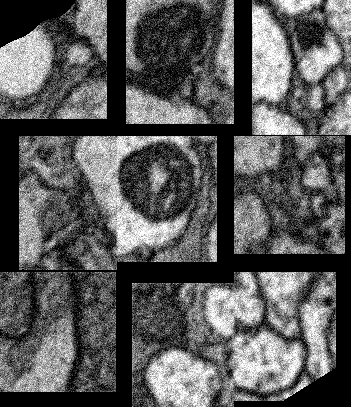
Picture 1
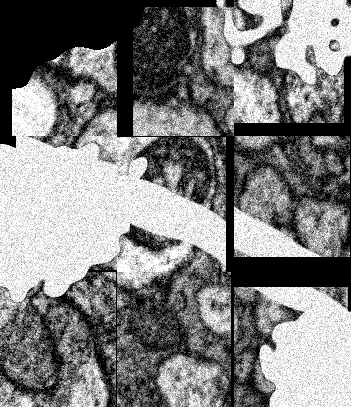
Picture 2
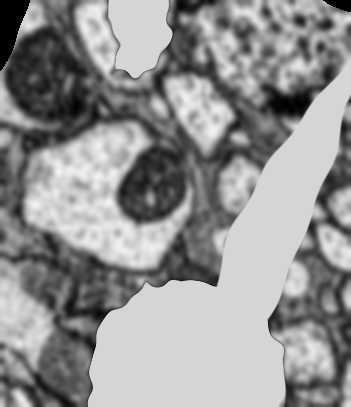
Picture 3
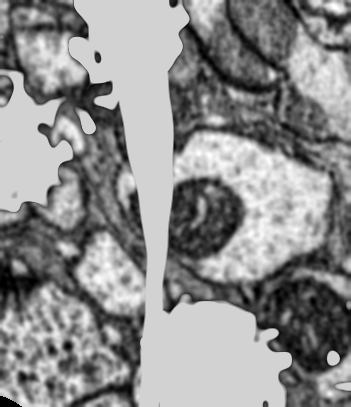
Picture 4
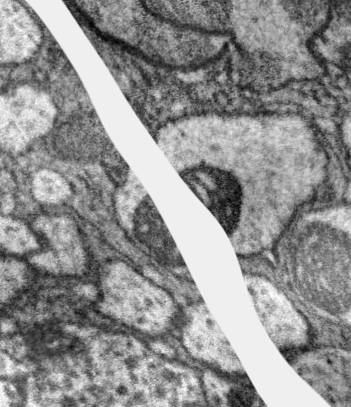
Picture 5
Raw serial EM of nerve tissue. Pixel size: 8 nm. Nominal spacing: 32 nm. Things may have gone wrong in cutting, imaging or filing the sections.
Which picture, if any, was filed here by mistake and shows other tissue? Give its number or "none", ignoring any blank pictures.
none

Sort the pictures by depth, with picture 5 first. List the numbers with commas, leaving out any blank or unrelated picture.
5, 4, 3, 2, 1

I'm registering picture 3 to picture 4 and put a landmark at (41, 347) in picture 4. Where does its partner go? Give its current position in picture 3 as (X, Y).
(278, 49)

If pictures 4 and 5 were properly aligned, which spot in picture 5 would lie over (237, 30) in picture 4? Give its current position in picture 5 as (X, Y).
(163, 17)

